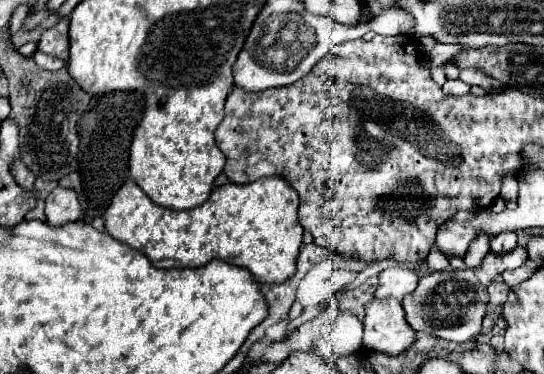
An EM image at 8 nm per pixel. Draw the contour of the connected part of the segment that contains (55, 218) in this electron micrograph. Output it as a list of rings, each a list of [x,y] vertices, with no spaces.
[[[54,188],[46,198],[46,220],[52,226],[62,226],[68,222],[76,222],[82,216],[82,206],[78,200],[78,192],[72,188]]]

